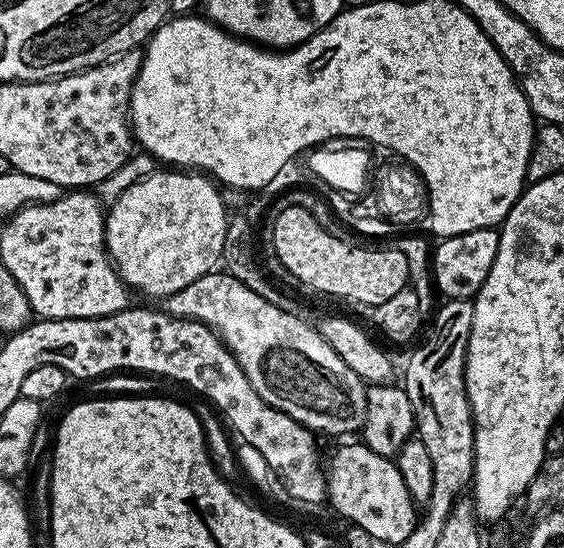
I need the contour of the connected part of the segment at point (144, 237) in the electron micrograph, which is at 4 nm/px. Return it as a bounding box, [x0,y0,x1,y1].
[104,171,229,299]

